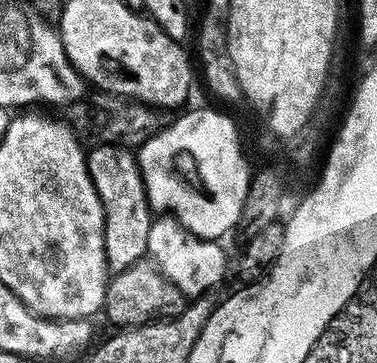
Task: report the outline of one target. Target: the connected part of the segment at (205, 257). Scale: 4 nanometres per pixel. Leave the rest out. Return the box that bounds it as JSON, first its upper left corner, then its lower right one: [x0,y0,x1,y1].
[147,214,228,298]

